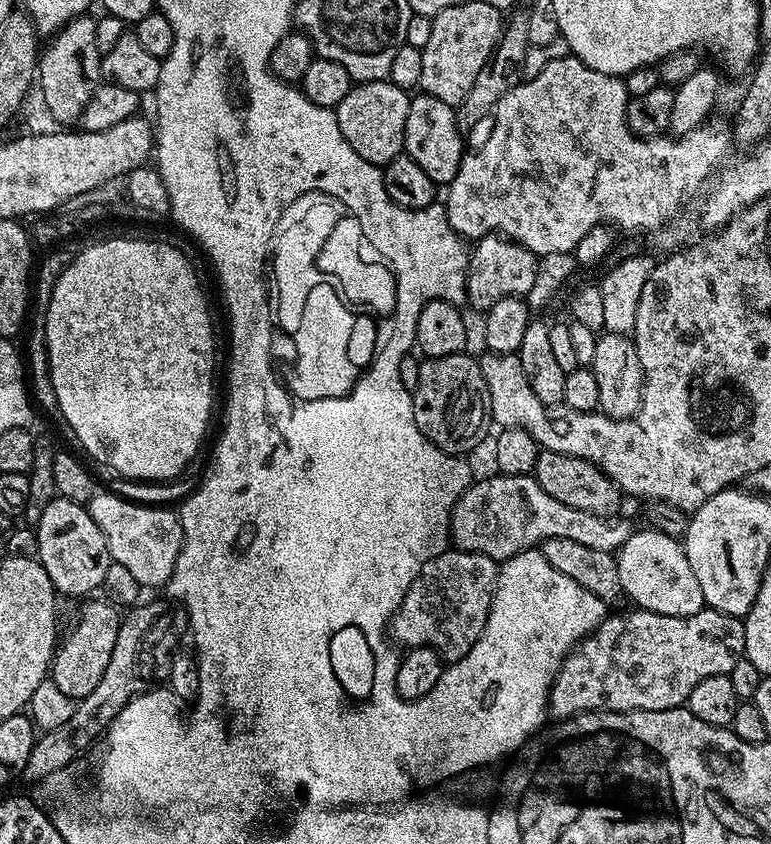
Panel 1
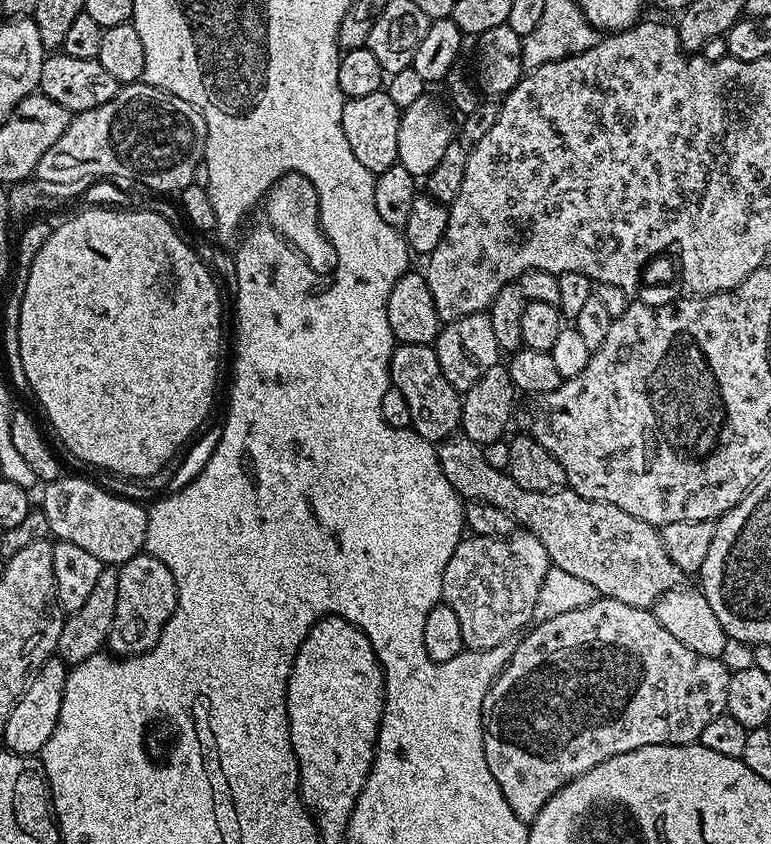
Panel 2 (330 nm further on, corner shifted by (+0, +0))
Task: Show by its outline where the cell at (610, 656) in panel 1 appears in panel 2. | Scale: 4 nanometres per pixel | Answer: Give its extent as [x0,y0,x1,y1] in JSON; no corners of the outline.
[482,598,730,821]

